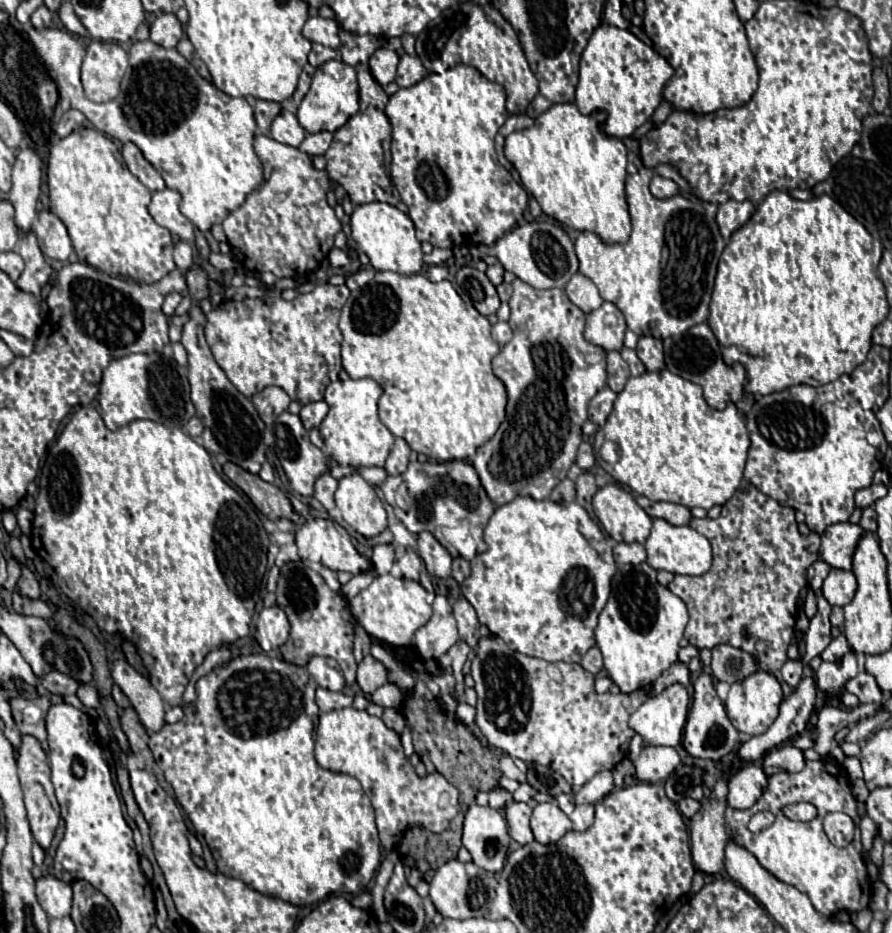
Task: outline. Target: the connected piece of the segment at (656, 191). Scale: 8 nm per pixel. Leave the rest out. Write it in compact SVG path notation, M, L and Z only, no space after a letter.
M654 176L652 182L650 182L650 192L656 196L656 198L672 198L680 192L678 184L674 180L668 180L668 178L662 178L662 176Z

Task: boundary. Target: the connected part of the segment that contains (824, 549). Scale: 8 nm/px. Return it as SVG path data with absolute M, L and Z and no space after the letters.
M852 522L830 524L822 534L822 544L820 544L822 560L828 562L832 568L852 570L852 556L862 534L864 528L860 524Z

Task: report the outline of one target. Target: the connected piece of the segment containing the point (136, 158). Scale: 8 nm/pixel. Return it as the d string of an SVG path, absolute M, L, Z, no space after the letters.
M124 144L122 146L122 156L124 162L128 166L128 170L150 190L164 190L166 182L162 180L162 176L152 168L152 164L142 156L142 152L138 150L136 144Z

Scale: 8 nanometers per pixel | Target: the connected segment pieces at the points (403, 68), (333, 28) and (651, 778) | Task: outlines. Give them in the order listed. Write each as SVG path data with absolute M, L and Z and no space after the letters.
M404 54L400 58L400 64L398 64L396 84L402 86L402 88L408 88L408 86L414 86L416 82L420 82L426 74L428 74L428 70L422 66L422 62L420 62L418 56Z
M320 16L308 18L302 34L310 42L316 42L316 44L322 44L322 46L328 46L328 48L334 48L334 50L338 50L338 46L340 46L338 24L334 20L328 20L328 18L320 18Z
M646 746L636 760L636 778L642 782L660 782L668 778L680 764L680 756L672 746Z

